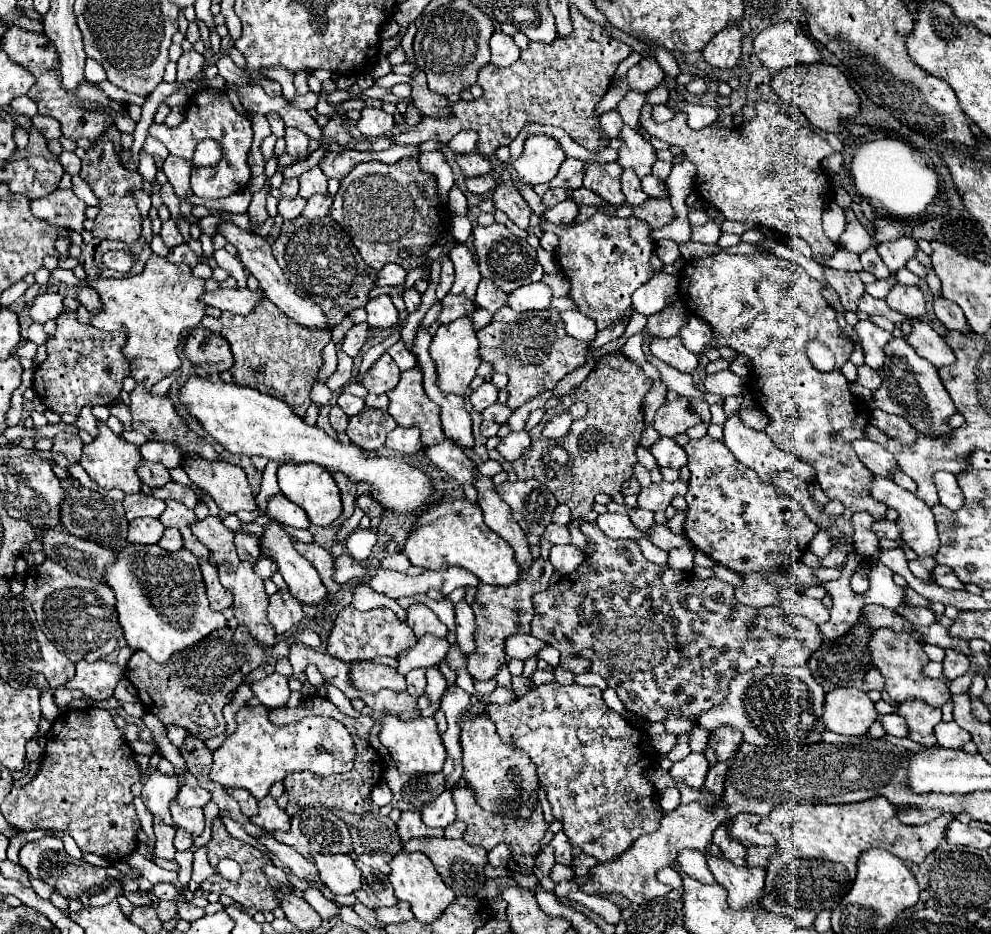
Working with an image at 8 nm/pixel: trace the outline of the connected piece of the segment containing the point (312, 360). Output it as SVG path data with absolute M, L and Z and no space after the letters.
M261 300L245 316L223 312L219 320L223 322L221 336L229 342L231 354L235 358L231 370L233 382L283 400L299 418L303 418L305 410L311 404L309 392L317 382L317 374L323 366L321 354L327 342L331 342L331 332L311 330L297 324L269 300Z

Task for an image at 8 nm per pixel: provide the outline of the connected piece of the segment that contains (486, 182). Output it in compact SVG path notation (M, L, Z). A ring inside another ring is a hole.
M491 174L475 176L475 178L467 178L465 184L467 184L467 190L473 192L473 194L485 194L485 192L489 192L489 190L493 190L493 188L497 186L495 176L491 176Z

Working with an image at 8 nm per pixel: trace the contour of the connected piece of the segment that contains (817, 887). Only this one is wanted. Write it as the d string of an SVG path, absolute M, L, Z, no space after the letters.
M883 796L865 800L865 802L853 802L853 804L815 804L815 806L783 804L783 806L777 806L757 826L757 830L773 834L781 848L777 854L773 854L773 858L769 860L769 866L767 866L767 880L765 880L767 894L765 894L765 902L763 902L765 910L779 914L779 916L789 916L791 908L807 908L807 910L815 910L815 912L821 912L823 908L835 908L839 902L839 894L849 892L849 886L853 886L853 878L857 872L857 860L863 850L883 848L883 850L895 854L897 858L901 858L903 862L921 864L927 854L931 854L933 850L939 848L939 842L945 838L947 824L951 820L955 820L953 814L943 814L943 816L935 818L931 824L907 826L907 824L899 822L897 814L899 814L899 808L893 806L891 802L887 802Z

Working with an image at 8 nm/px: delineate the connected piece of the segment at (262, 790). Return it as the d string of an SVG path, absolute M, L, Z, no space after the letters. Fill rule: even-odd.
M243 706L237 714L237 730L227 736L219 750L213 752L213 768L209 778L221 786L247 788L257 800L269 794L269 788L287 774L311 770L321 776L347 772L353 768L355 746L349 730L325 716L309 716L287 726L275 726L267 720L265 706Z

